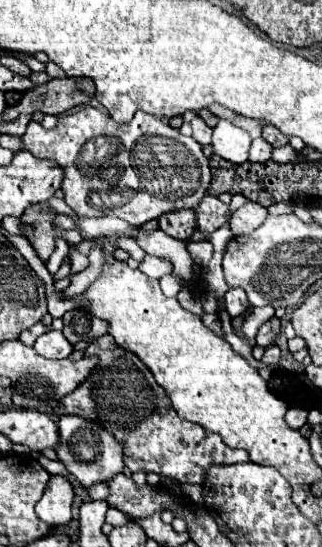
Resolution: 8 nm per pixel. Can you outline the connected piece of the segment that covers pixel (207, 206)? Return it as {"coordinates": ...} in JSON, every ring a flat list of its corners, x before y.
{"coordinates":[[235,194,231,204,223,204,219,198,215,196,203,196,201,202,193,208,195,210,195,218,197,218,197,230,203,234,213,234,219,226,223,226,223,222,227,220,227,212,237,210,239,206,247,204,249,200,241,194]]}

